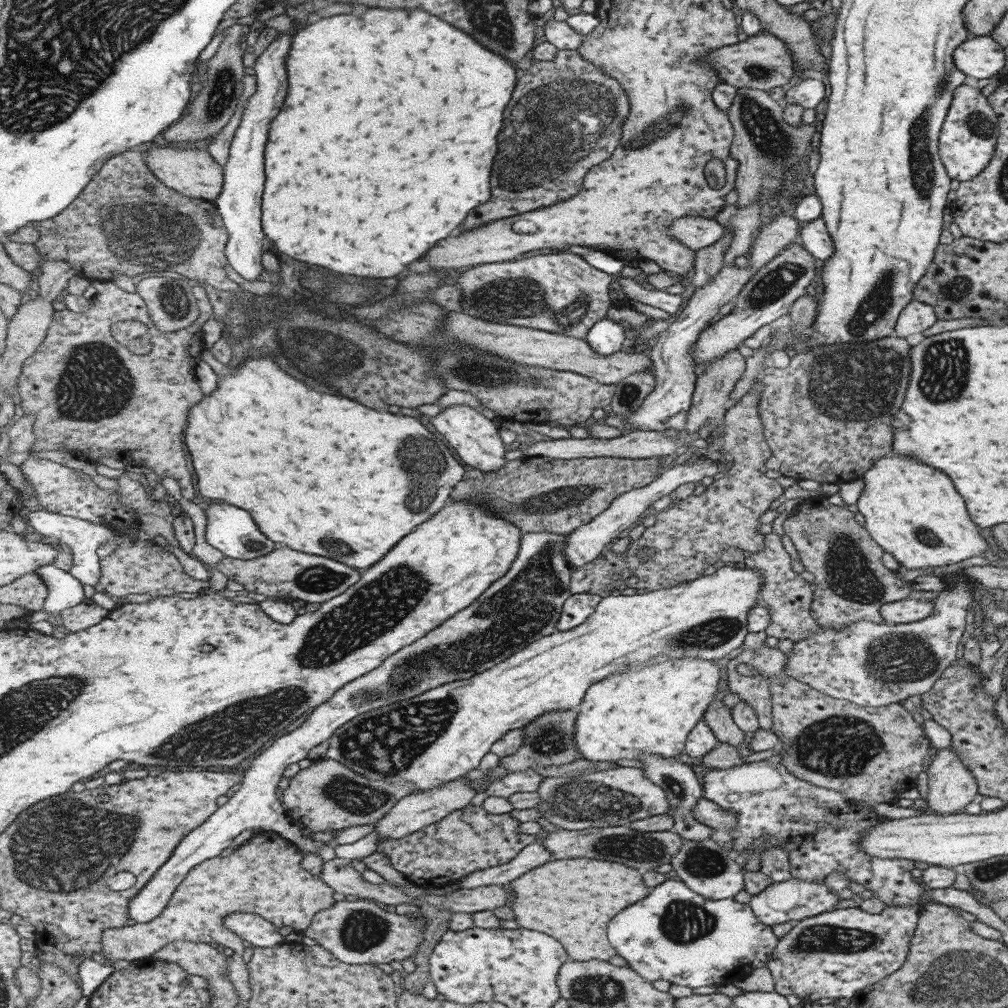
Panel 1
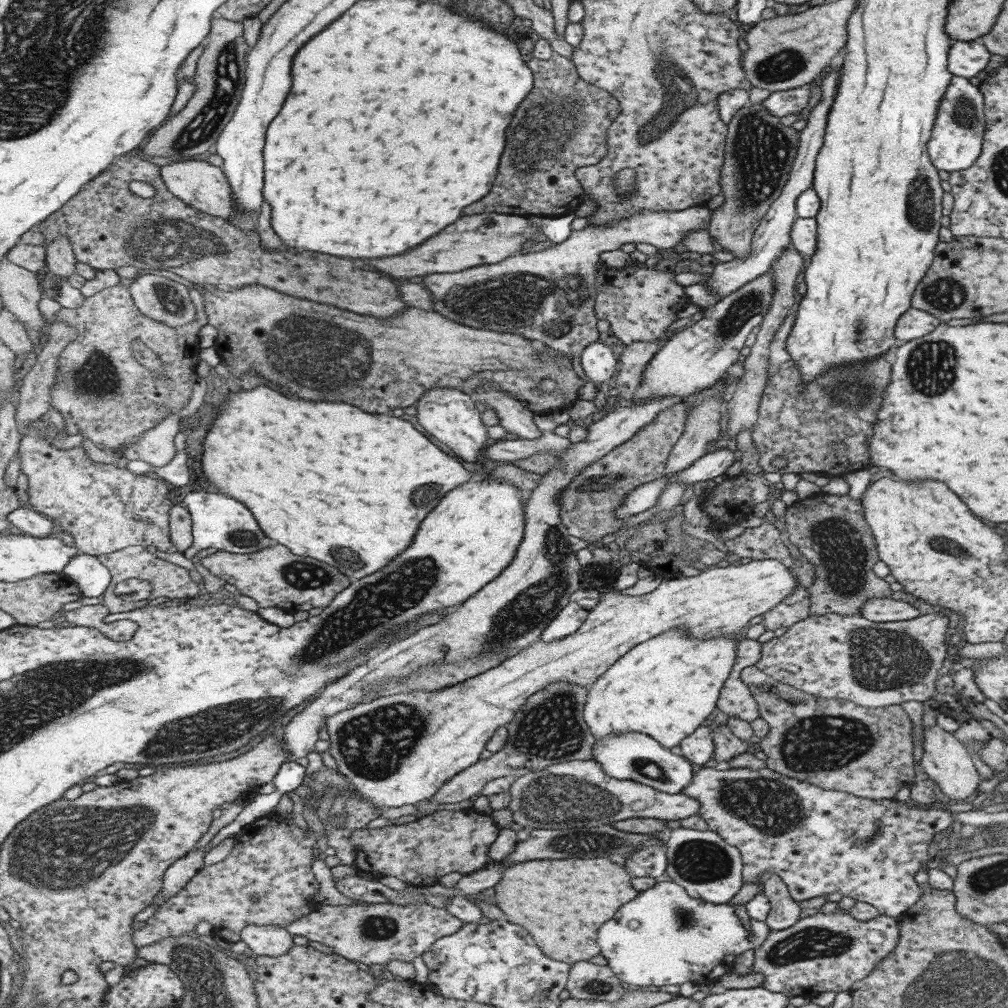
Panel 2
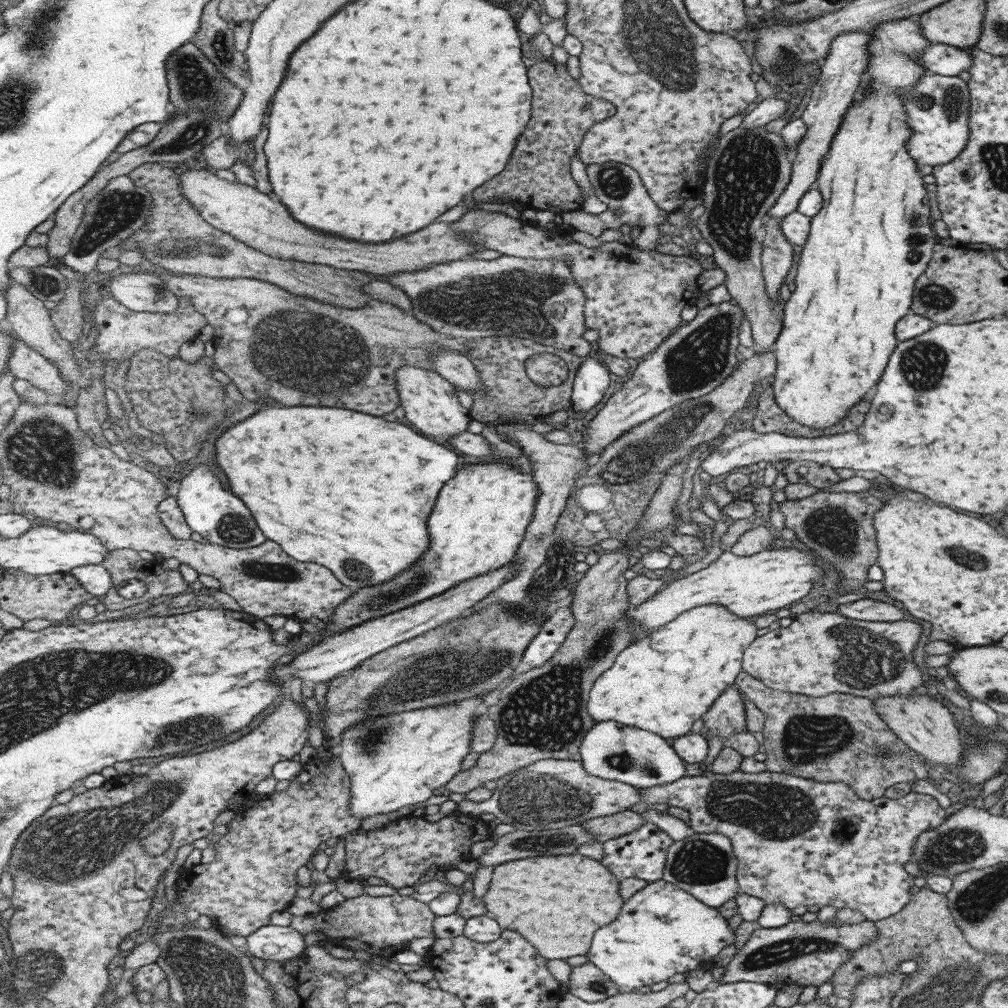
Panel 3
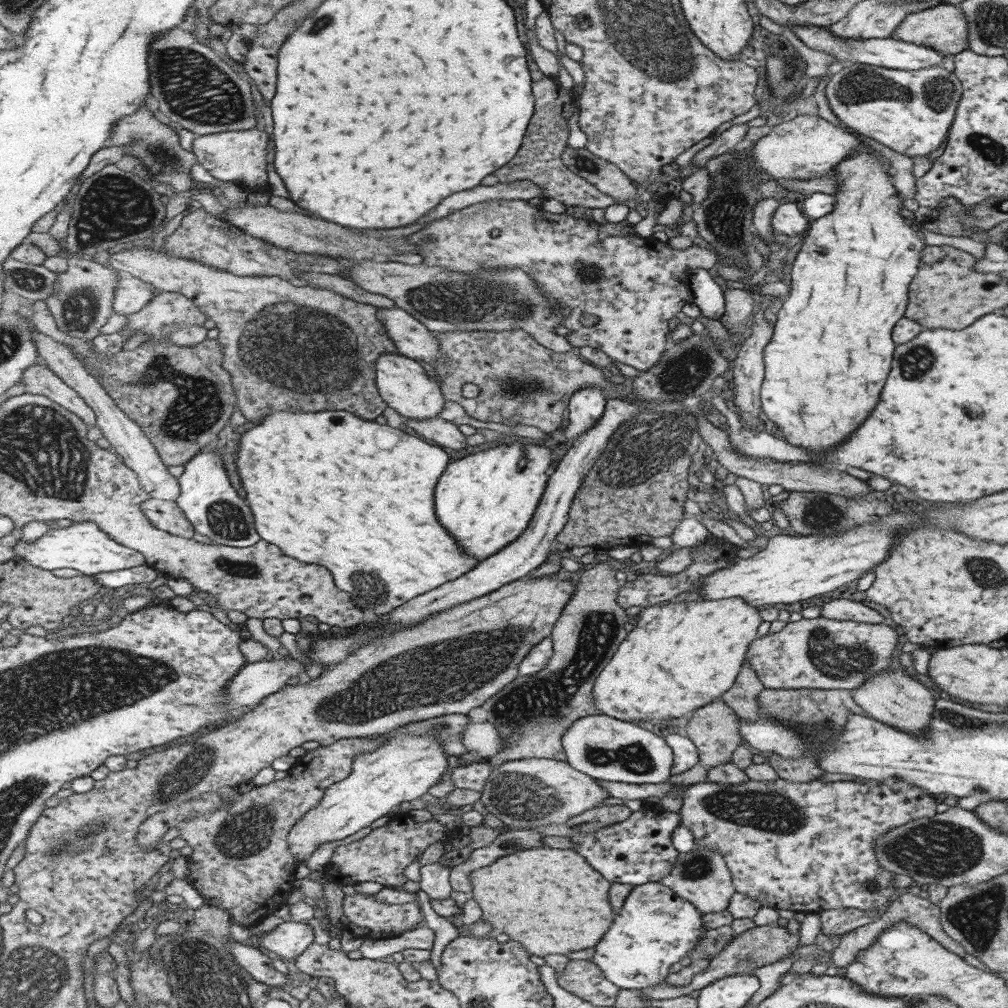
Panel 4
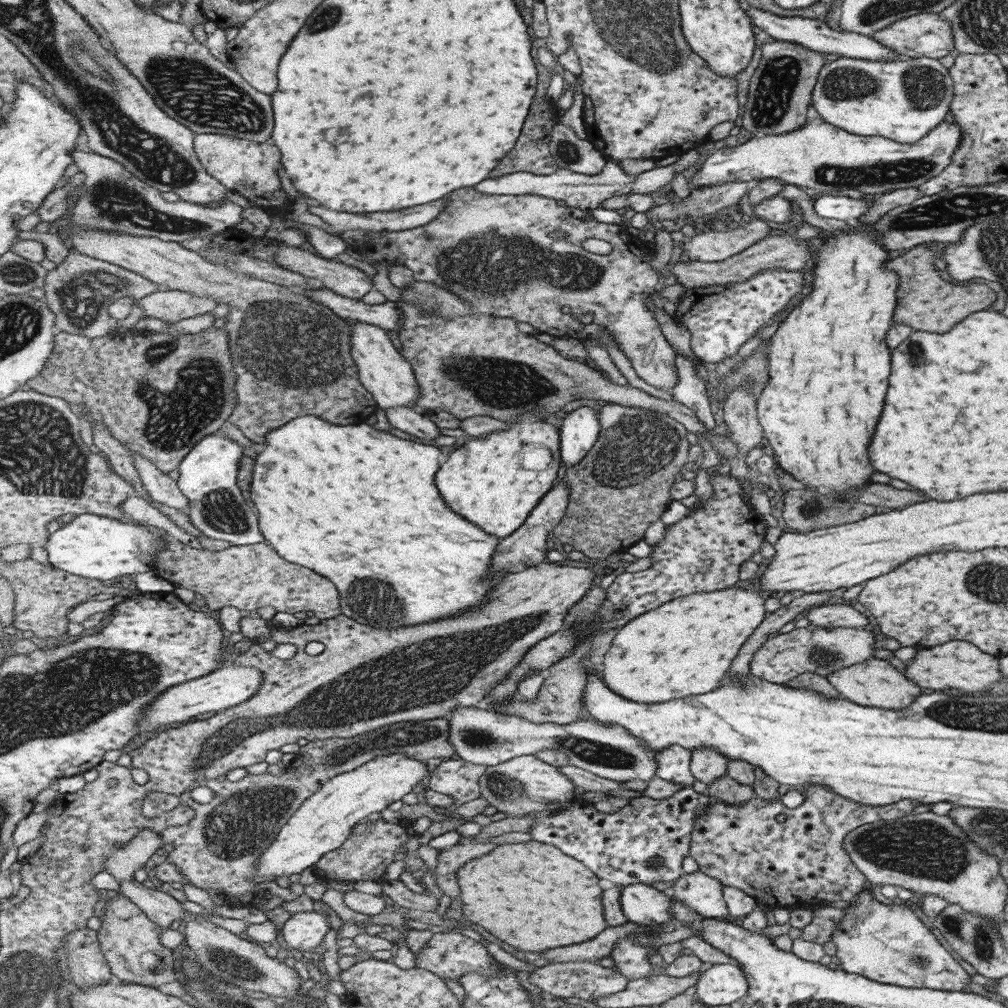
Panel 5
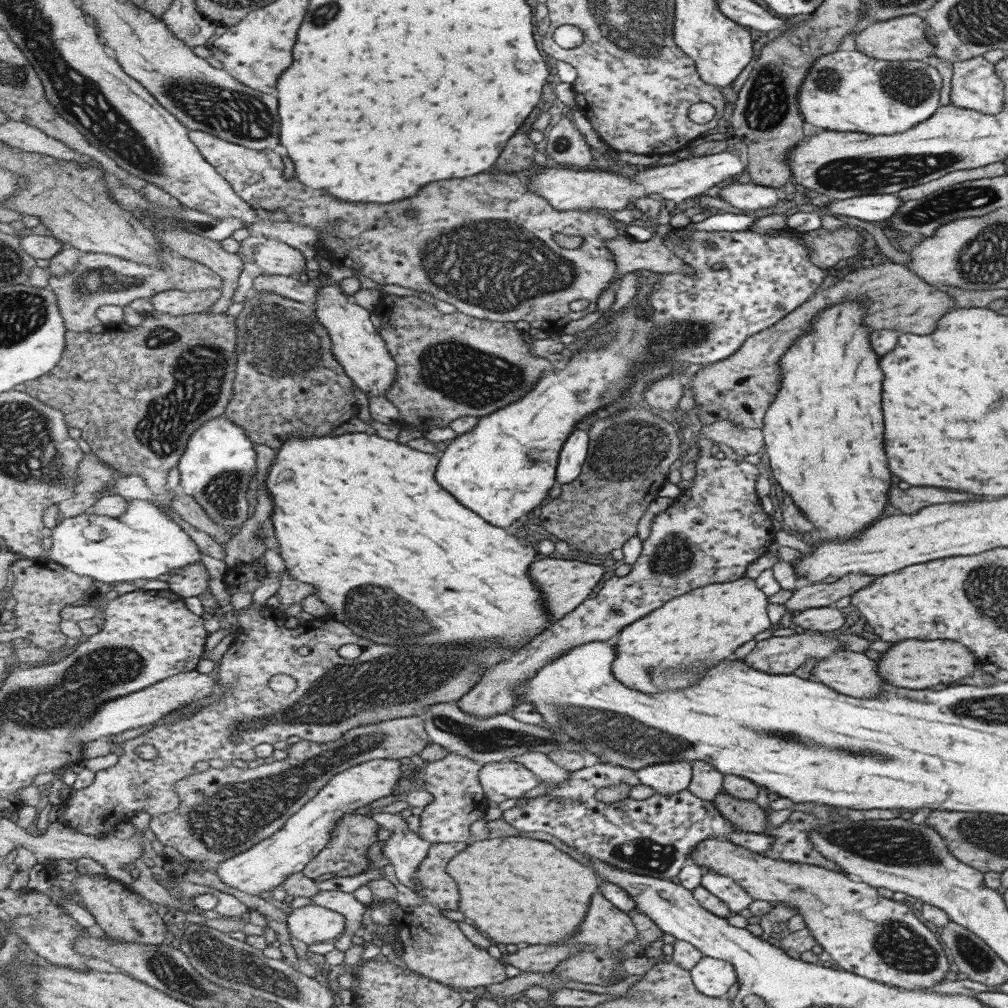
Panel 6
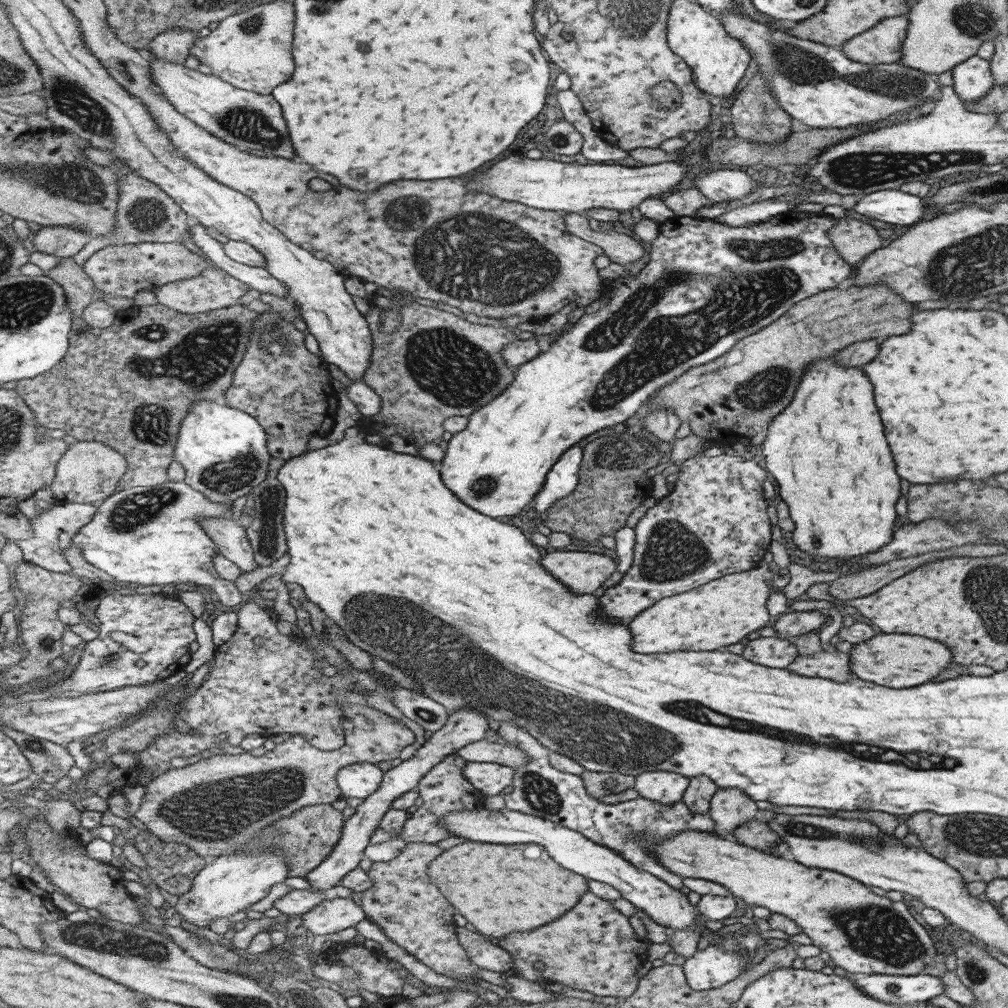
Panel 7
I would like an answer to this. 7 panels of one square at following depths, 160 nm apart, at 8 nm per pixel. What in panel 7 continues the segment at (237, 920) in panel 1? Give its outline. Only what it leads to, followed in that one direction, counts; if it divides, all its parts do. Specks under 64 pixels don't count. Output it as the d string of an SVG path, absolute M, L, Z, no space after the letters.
M333 894L332 899L318 904L302 916L303 926L313 934L335 934L347 930L365 920L361 905L351 898L340 898Z

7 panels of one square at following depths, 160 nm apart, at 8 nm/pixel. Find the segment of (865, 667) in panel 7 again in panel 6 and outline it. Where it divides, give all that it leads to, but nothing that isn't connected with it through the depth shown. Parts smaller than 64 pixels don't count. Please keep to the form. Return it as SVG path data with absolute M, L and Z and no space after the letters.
M900 640L891 648L881 652L877 658L876 671L881 680L890 686L915 689L929 689L935 684L958 682L961 678L970 676L983 662L977 661L975 655L967 648L951 640Z

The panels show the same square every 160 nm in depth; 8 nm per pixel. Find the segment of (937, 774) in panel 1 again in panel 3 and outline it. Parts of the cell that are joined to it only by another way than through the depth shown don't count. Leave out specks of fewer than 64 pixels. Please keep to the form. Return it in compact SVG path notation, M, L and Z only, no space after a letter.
M922 694L889 695L872 700L874 711L889 730L915 754L926 761L938 765L955 766L960 760L962 744L954 718L950 714L948 704L938 697L927 697Z

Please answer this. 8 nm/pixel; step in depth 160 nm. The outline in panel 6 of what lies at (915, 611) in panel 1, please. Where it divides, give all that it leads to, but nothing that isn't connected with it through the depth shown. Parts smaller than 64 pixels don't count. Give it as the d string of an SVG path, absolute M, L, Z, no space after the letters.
M834 606L824 608L807 608L801 612L796 612L791 618L791 622L796 626L796 630L807 632L829 633L837 631L847 621L847 618L836 610Z

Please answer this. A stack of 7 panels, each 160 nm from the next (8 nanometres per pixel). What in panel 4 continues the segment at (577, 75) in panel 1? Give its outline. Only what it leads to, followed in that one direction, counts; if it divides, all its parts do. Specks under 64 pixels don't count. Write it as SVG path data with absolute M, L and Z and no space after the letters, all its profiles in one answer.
M545 76L535 81L535 99L537 102L536 114L531 120L525 142L519 149L514 160L493 172L483 180L482 184L495 186L496 184L516 181L530 180L537 183L543 190L545 198L554 198L568 206L584 206L587 208L603 209L619 203L619 200L603 194L597 186L573 174L573 171L563 164L562 154L569 140L569 118L575 116L575 102L577 98L574 90L562 87L559 78Z

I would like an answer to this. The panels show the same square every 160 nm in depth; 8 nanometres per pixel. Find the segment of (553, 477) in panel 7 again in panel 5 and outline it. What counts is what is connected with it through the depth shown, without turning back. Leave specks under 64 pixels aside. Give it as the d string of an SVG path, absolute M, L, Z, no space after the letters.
M579 407L565 416L560 431L564 469L574 467L589 454L601 436L599 413L593 408Z

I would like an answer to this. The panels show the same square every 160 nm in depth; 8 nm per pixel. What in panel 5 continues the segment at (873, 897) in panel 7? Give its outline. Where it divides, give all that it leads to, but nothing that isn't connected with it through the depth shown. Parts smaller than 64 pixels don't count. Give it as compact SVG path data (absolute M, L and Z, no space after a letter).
M868 888L858 892L844 915L833 927L830 941L835 944L835 956L843 972L855 973L881 984L894 984L905 988L930 988L938 991L959 992L965 983L971 982L967 972L941 946L935 936L917 919L917 916L901 902L883 904L873 898Z

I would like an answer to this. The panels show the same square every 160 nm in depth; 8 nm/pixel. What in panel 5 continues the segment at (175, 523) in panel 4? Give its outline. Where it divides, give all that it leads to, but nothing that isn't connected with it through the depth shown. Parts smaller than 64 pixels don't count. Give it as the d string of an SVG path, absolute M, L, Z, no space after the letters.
M135 496L125 500L120 507L126 516L142 525L161 527L168 532L169 536L178 539L187 546L192 546L199 550L203 548L201 542L197 540L197 536L193 536L186 530L179 528L166 514L163 514L156 506L153 506L151 500Z

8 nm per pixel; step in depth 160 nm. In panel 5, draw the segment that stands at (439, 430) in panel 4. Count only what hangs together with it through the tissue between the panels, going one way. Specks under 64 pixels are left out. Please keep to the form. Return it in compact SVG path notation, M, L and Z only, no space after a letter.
M398 406L385 409L385 415L388 422L394 429L408 433L426 442L432 442L439 433L439 428L436 422L430 415L420 412L416 408L407 406Z

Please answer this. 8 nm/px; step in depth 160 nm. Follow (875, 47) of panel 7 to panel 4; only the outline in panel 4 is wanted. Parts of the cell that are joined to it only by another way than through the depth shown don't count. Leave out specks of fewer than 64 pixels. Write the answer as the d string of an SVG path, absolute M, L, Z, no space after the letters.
M938 4L905 15L905 18L895 27L894 33L900 41L926 46L947 56L968 48L965 19L962 11L955 4Z

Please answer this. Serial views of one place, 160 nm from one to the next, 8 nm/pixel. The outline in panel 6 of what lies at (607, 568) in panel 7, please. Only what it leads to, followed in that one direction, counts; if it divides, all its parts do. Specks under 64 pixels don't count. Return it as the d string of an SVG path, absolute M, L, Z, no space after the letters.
M545 556L539 557L530 567L530 575L533 577L533 582L539 585L539 590L543 592L549 610L549 620L554 623L565 618L569 612L575 611L575 608L579 608L580 604L585 603L589 596L591 597L591 592L595 590L595 586L601 584L605 576L605 567L585 561Z

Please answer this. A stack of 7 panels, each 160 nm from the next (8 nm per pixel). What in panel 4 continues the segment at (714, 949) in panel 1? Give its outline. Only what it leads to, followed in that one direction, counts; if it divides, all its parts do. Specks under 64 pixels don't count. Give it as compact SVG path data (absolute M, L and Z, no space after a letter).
M662 882L642 884L635 887L627 897L622 910L616 915L611 932L596 946L591 959L606 977L621 988L643 990L667 980L669 968L675 962L687 962L695 954L694 946L706 930L702 928L702 913L674 890Z

